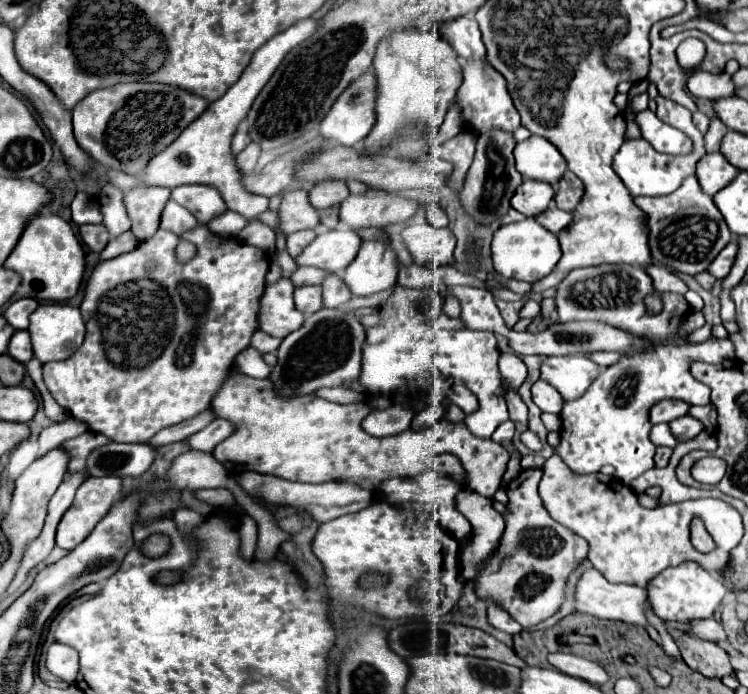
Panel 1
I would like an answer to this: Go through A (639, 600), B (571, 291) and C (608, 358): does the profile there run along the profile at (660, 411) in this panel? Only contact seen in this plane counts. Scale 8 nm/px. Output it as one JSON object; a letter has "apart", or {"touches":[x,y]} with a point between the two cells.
{"A":"apart","B":{"touches":[665,399]},"C":"apart"}

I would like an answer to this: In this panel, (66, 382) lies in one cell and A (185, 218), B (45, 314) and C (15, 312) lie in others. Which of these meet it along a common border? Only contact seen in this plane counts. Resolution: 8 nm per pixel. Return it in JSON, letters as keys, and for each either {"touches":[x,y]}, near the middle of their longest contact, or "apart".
{"A":{"touches":[181,232]},"B":{"touches":[81,342]},"C":"apart"}

